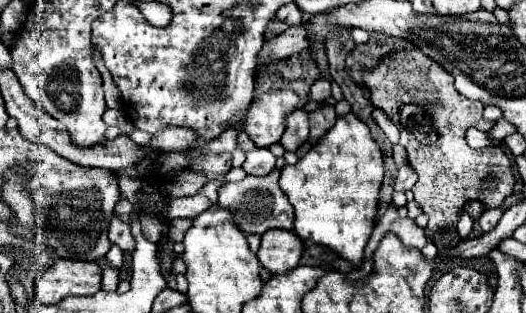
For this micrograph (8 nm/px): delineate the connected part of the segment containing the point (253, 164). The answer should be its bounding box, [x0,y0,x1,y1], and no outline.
[242,147,276,175]

